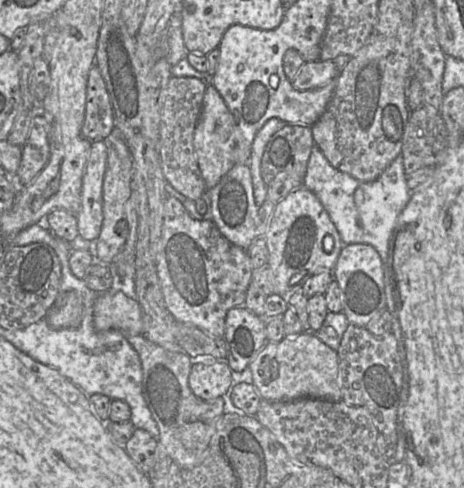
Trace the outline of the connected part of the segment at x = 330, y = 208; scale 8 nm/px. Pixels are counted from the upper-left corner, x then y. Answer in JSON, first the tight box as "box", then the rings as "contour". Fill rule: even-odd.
{"box":[302,145,411,264],"contour":[[[314,145],[302,183],[319,199],[344,244],[370,244],[385,264],[390,236],[399,214],[411,196],[401,155],[397,156],[376,180],[362,182],[334,168]],[[357,188],[361,188],[364,192],[364,201],[358,206],[354,202],[354,192]]]}

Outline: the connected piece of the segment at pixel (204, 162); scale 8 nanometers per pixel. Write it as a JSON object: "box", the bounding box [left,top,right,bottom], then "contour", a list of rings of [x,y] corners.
{"box":[193,85,241,189],"contour":[[[212,85],[207,86],[193,136],[194,152],[207,189],[217,185],[220,179],[237,163],[239,145],[241,145],[241,133],[233,115],[218,91]]]}

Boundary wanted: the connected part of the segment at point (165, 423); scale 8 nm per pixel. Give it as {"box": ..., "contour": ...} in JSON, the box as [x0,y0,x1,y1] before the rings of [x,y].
{"box":[123,334,224,471],"contour":[[[123,334],[141,362],[142,392],[159,430],[158,443],[182,471],[192,470],[208,452],[216,422],[224,414],[223,397],[204,401],[192,392],[188,383],[192,363],[185,352],[168,351],[141,334]]]}

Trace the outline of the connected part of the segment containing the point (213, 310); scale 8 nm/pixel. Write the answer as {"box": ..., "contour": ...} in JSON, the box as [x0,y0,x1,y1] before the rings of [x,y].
{"box":[155,196,253,338],"contour":[[[168,196],[164,204],[155,268],[165,306],[174,319],[193,325],[215,338],[223,338],[225,335],[227,312],[231,308],[244,306],[253,270],[246,249],[227,240],[212,220],[193,219],[182,203],[172,196]]]}

